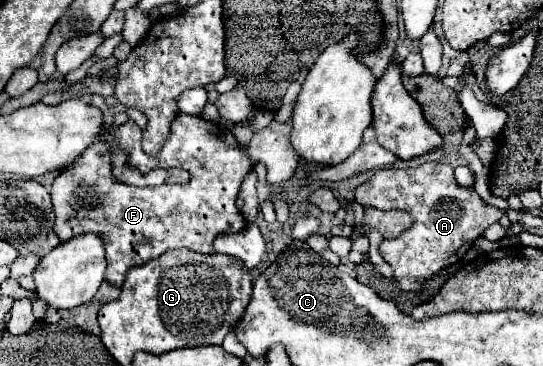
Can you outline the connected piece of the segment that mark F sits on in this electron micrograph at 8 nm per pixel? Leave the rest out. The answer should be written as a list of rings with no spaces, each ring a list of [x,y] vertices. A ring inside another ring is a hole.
[[[180,114],[170,124],[170,136],[168,140],[164,140],[160,152],[156,156],[148,156],[142,150],[142,130],[138,128],[136,122],[128,120],[126,124],[114,128],[114,138],[126,152],[130,152],[130,164],[134,168],[172,168],[172,166],[182,168],[190,172],[190,182],[184,186],[154,186],[154,188],[136,188],[136,186],[120,184],[112,178],[110,152],[102,144],[94,144],[92,148],[86,150],[86,154],[74,166],[66,168],[66,172],[62,172],[52,184],[52,206],[54,206],[54,216],[56,216],[54,232],[62,242],[70,240],[72,236],[84,234],[84,232],[100,234],[104,240],[106,258],[108,258],[106,280],[118,288],[124,284],[128,268],[142,266],[170,248],[188,248],[188,250],[196,250],[202,254],[214,254],[212,240],[216,236],[236,234],[246,228],[246,220],[236,206],[236,198],[238,198],[240,184],[244,176],[250,172],[250,168],[256,162],[266,164],[270,182],[286,182],[294,174],[300,158],[290,144],[290,132],[292,132],[292,118],[288,122],[272,120],[266,128],[262,128],[252,138],[250,148],[242,148],[232,132],[230,132],[230,144],[228,144],[226,128],[220,128],[218,124],[212,124],[200,116]]]

